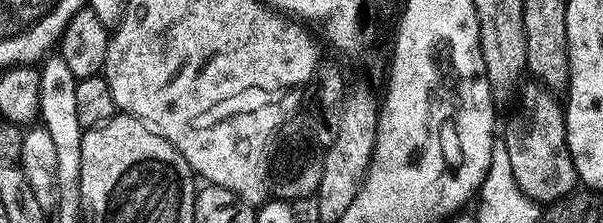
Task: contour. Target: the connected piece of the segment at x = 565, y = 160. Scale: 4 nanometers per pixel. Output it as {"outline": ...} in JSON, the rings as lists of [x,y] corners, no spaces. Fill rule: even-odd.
{"outline":[[[532,80],[525,81],[523,86],[518,98],[524,101],[524,107],[513,116],[512,135],[506,138],[510,168],[514,168],[514,180],[518,180],[518,188],[522,188],[530,200],[541,204],[560,202],[578,186],[576,169],[564,131],[564,116],[558,102],[556,106],[552,99],[555,97],[543,86]]]}

